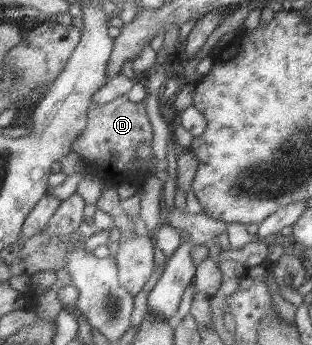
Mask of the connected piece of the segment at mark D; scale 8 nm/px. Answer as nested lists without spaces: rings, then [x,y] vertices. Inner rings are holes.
[[[122,95],[100,107],[91,105],[86,111],[86,116],[86,127],[82,133],[76,135],[76,139],[70,145],[70,150],[79,155],[84,162],[90,163],[96,176],[105,185],[132,183],[139,187],[147,177],[155,176],[154,164],[148,166],[134,159],[139,143],[151,147],[152,136],[154,136],[142,102],[130,102],[126,96]]]

